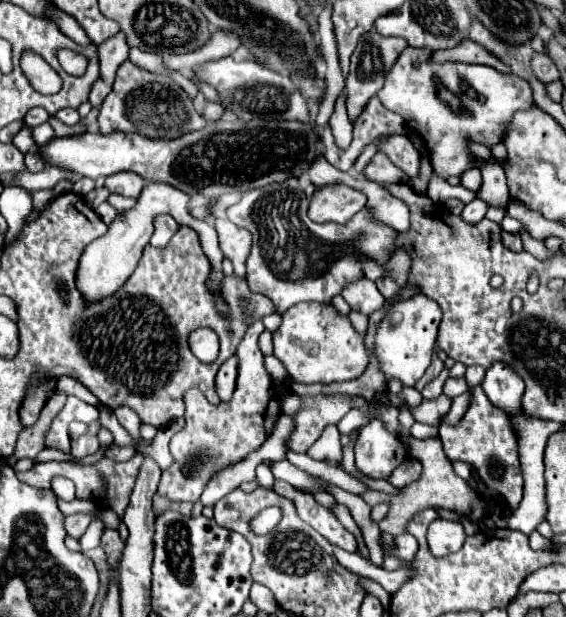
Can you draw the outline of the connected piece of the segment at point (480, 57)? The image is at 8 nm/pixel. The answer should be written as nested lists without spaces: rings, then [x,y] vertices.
[[[464,39],[462,43],[458,43],[452,49],[444,49],[436,53],[436,61],[462,61],[462,63],[484,63],[494,67],[500,73],[512,73],[512,69],[498,59],[494,53],[490,53],[484,45],[472,41],[472,39]]]

